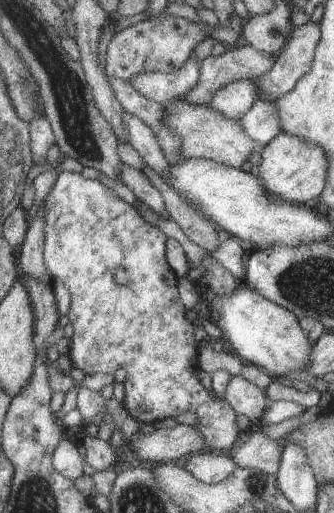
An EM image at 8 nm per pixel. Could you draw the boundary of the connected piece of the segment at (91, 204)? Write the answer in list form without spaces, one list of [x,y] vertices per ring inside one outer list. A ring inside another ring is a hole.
[[[62,171],[54,182],[51,191],[45,197],[43,207],[43,215],[45,216],[45,243],[43,252],[45,265],[52,279],[58,279],[60,282],[63,282],[70,291],[70,294],[72,294],[71,309],[67,316],[75,328],[74,334],[70,338],[68,354],[73,362],[73,366],[90,375],[98,372],[102,372],[102,374],[114,374],[116,370],[120,368],[124,369],[127,372],[126,380],[123,382],[125,386],[124,406],[132,418],[140,424],[152,424],[156,422],[156,420],[174,418],[185,412],[195,412],[199,419],[196,428],[198,428],[199,433],[205,438],[205,450],[218,453],[228,451],[232,448],[236,439],[242,438],[239,436],[239,430],[236,424],[238,414],[230,404],[228,404],[228,401],[212,396],[212,394],[210,394],[210,392],[200,383],[200,380],[198,380],[198,373],[201,368],[198,365],[197,341],[194,339],[195,325],[185,317],[186,308],[182,304],[182,300],[180,300],[178,278],[167,261],[167,237],[164,232],[160,231],[159,228],[152,224],[145,222],[134,206],[126,203],[113,189],[103,185],[98,179],[92,180],[85,178],[82,173]],[[119,268],[125,268],[129,273],[129,281],[125,285],[119,285],[114,282],[114,273]]]

